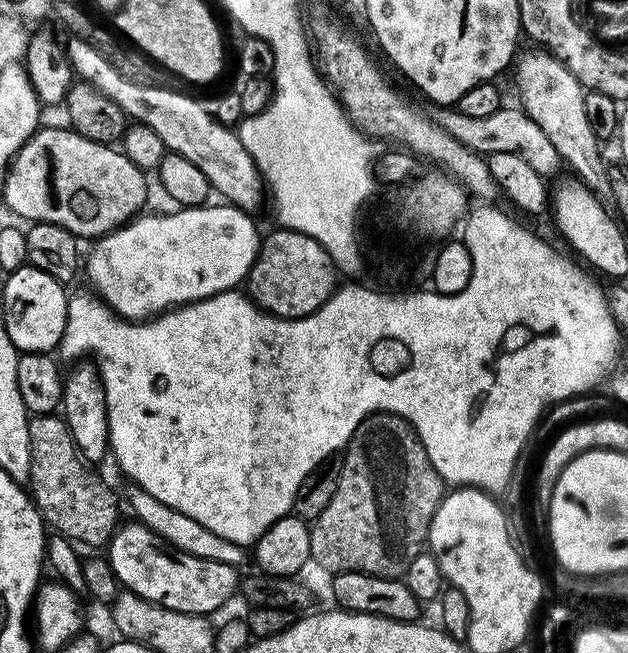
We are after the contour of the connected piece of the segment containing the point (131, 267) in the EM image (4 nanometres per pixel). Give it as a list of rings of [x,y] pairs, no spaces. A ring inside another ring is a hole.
[[[219,203],[199,208],[180,208],[165,216],[141,214],[121,228],[115,228],[108,235],[99,237],[93,243],[96,245],[92,253],[86,256],[86,272],[88,268],[88,280],[93,284],[91,287],[95,295],[117,316],[133,322],[143,322],[177,306],[193,304],[243,285],[249,270],[254,266],[256,255],[260,253],[262,232],[256,229],[252,221],[255,219],[249,213],[230,203]]]

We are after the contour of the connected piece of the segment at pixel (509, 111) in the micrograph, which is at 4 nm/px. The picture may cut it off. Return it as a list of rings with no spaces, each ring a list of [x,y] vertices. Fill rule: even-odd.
[[[442,106],[433,111],[432,117],[448,134],[472,152],[478,152],[483,156],[494,153],[518,153],[531,169],[545,178],[550,178],[557,166],[560,166],[561,158],[554,144],[546,138],[538,124],[519,107],[504,106],[489,118],[471,118],[470,115],[459,112],[459,109]]]

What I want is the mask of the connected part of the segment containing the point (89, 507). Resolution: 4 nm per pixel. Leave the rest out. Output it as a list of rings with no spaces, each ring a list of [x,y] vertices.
[[[54,414],[29,419],[29,493],[45,523],[72,542],[105,547],[119,525],[118,498],[103,480],[88,469],[65,421]]]

